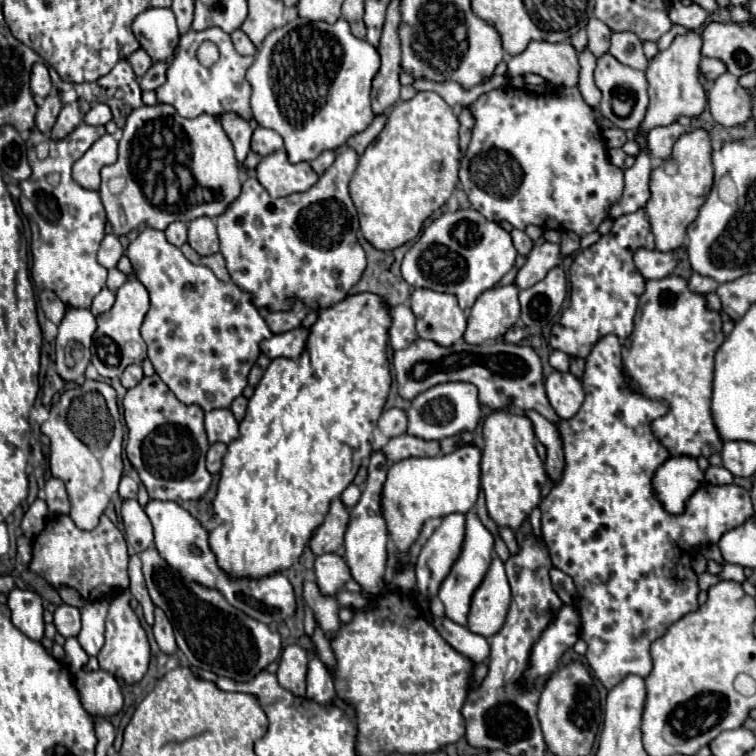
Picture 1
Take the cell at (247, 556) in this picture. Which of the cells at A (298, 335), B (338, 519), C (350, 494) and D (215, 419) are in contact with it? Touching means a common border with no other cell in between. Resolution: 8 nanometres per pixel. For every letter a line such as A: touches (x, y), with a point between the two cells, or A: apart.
A: touches (302, 350)
B: touches (323, 521)
C: touches (346, 488)
D: touches (238, 434)

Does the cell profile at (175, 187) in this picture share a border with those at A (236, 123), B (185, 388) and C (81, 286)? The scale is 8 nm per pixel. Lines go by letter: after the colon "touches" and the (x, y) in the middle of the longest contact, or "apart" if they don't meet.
A: touches (233, 147)
B: touches (151, 227)
C: touches (102, 204)

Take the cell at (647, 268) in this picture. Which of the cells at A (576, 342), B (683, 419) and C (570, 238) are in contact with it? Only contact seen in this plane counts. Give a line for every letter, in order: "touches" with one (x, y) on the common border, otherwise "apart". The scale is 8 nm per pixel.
A: touches (636, 266)
B: touches (663, 277)
C: apart

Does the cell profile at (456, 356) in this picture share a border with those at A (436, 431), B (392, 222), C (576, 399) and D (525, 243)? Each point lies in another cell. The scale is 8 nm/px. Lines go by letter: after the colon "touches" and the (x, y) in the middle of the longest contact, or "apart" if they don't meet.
A: touches (451, 381)
B: apart
C: touches (548, 398)
D: apart

